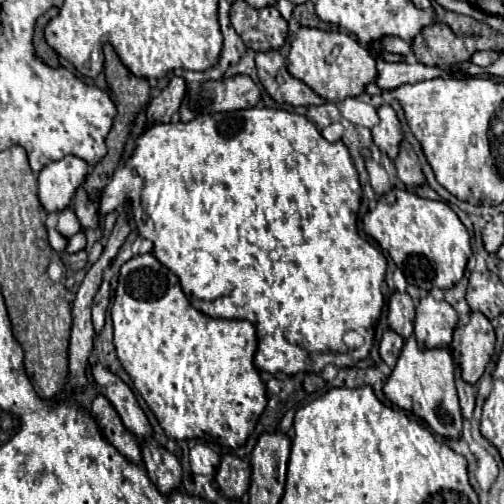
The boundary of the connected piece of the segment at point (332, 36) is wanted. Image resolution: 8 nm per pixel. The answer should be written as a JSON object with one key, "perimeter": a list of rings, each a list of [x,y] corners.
{"perimeter":[[[300,28],[290,46],[288,72],[308,84],[318,96],[328,102],[342,102],[350,96],[360,96],[364,88],[376,80],[374,56],[344,32],[328,32],[316,28]]]}

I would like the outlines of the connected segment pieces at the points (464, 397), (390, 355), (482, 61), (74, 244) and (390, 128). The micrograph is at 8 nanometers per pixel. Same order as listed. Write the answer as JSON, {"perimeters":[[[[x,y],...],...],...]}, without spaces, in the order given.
{"perimeters":[[[[460,366],[456,368],[456,388],[458,388],[462,416],[472,418],[472,412],[474,412],[474,386],[460,378]]],[[[388,330],[388,332],[384,334],[384,338],[382,338],[382,342],[380,342],[380,356],[382,356],[382,360],[384,360],[390,368],[396,366],[396,360],[398,360],[398,356],[400,356],[400,352],[402,352],[402,346],[404,346],[404,340],[402,340],[396,332]]],[[[476,52],[472,58],[470,58],[470,62],[472,64],[476,64],[476,66],[482,66],[482,68],[486,68],[486,66],[490,66],[494,60],[496,60],[496,52]]],[[[80,230],[78,234],[74,234],[74,236],[68,240],[66,252],[80,252],[84,246],[86,246],[86,234],[84,234],[84,230]]],[[[384,104],[384,106],[378,108],[378,116],[380,116],[380,122],[378,122],[378,126],[372,128],[374,144],[384,154],[388,154],[388,158],[396,160],[398,146],[400,146],[400,140],[402,140],[402,130],[400,130],[398,116],[392,110],[392,106],[388,106],[388,104]]]]}

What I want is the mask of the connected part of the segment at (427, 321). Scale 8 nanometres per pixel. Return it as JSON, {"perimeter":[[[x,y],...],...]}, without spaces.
{"perimeter":[[[426,296],[416,306],[414,336],[422,350],[430,348],[448,348],[452,334],[458,324],[456,310],[446,300],[434,300]]]}

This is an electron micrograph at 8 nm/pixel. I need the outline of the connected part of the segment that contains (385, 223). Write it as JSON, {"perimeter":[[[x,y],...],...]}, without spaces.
{"perimeter":[[[392,188],[388,194],[380,196],[376,208],[364,216],[362,224],[364,232],[392,256],[406,280],[420,290],[448,290],[462,280],[468,256],[472,254],[470,236],[446,202],[426,200],[414,192]]]}

